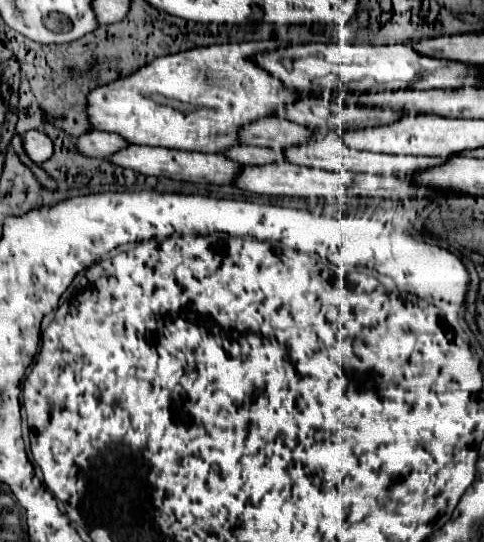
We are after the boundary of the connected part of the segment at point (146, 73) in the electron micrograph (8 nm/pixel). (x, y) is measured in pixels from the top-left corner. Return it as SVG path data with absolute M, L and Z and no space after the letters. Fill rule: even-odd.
M243 42L243 44L221 44L207 48L193 48L173 56L163 56L161 60L153 60L153 64L145 64L133 72L133 76L125 76L125 80L115 80L113 84L105 84L105 88L95 88L89 94L87 116L93 130L115 132L129 144L143 146L161 146L173 150L187 152L221 152L223 148L235 146L237 132L243 124L249 124L259 118L271 116L283 104L295 102L297 96L287 90L281 80L275 80L271 74L263 72L257 64L251 62L251 56L257 52L275 50L285 46L281 42Z

